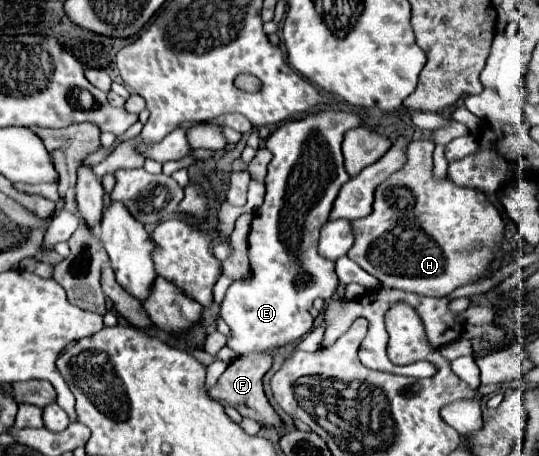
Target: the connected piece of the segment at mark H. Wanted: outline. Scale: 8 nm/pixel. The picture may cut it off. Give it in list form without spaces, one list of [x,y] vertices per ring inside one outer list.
[[[429,140],[409,144],[407,164],[377,186],[371,214],[351,220],[355,244],[347,256],[387,288],[399,288],[421,296],[447,296],[455,288],[473,284],[487,274],[501,250],[505,222],[483,192],[455,186],[447,178],[441,182],[433,180],[433,148],[435,144]]]

